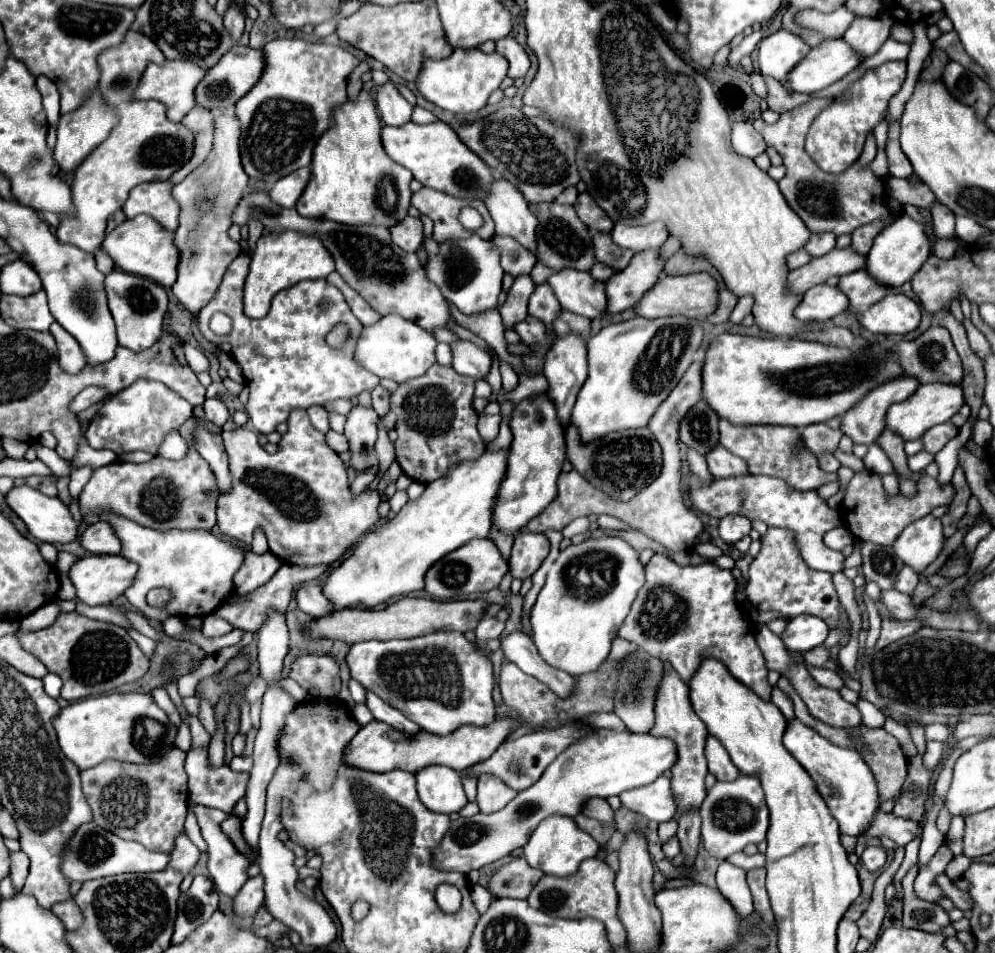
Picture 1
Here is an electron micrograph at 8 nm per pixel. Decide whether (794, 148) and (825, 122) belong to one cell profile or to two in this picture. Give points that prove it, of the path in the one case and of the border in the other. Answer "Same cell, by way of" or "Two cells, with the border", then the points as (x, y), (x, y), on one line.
Two cells, with the border (833, 98), (833, 101), (816, 115), (816, 118), (809, 126), (805, 140), (806, 153), (808, 153), (820, 169), (828, 172)

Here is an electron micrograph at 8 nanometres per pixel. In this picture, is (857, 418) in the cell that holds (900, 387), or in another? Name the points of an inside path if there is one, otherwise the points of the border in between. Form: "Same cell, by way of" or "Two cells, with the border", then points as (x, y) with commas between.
Same cell, by way of (868, 402)

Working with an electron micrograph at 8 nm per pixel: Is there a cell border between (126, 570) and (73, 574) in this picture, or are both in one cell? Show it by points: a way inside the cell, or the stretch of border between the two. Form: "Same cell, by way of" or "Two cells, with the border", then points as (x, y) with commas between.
Same cell, by way of (90, 580)

